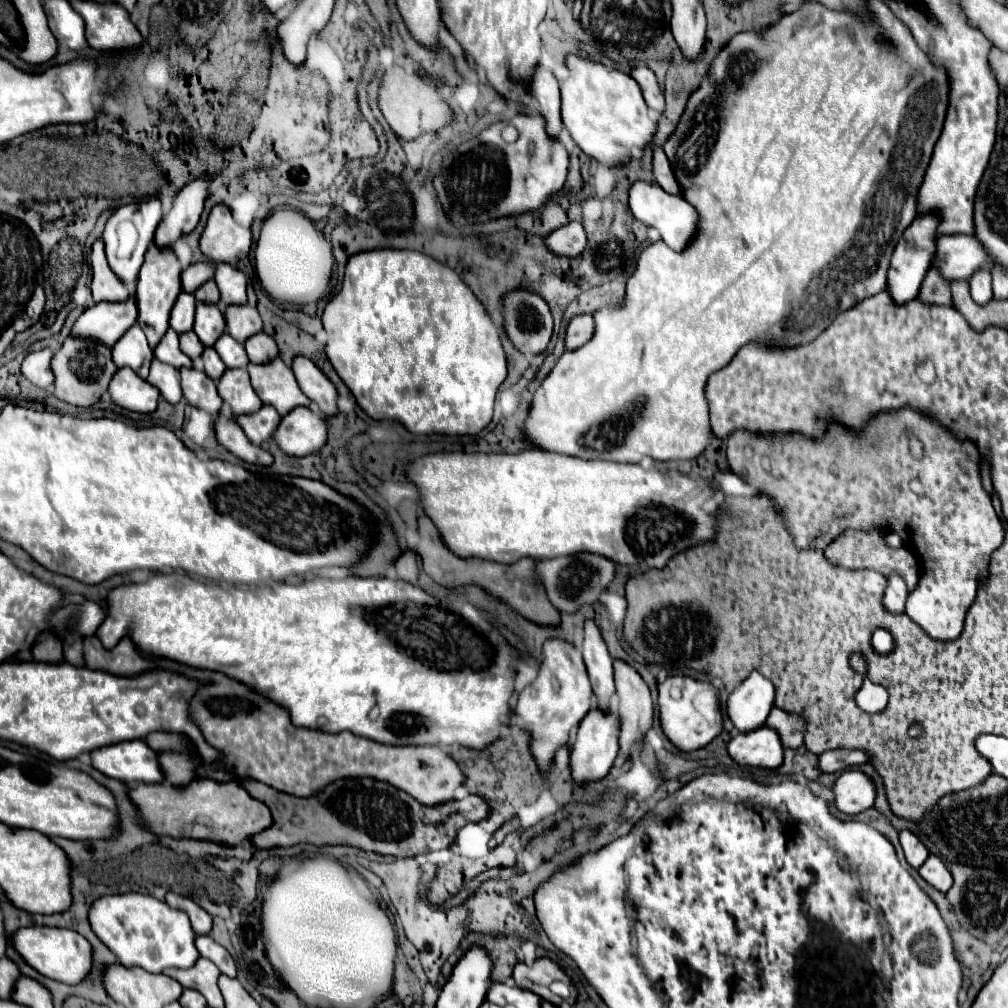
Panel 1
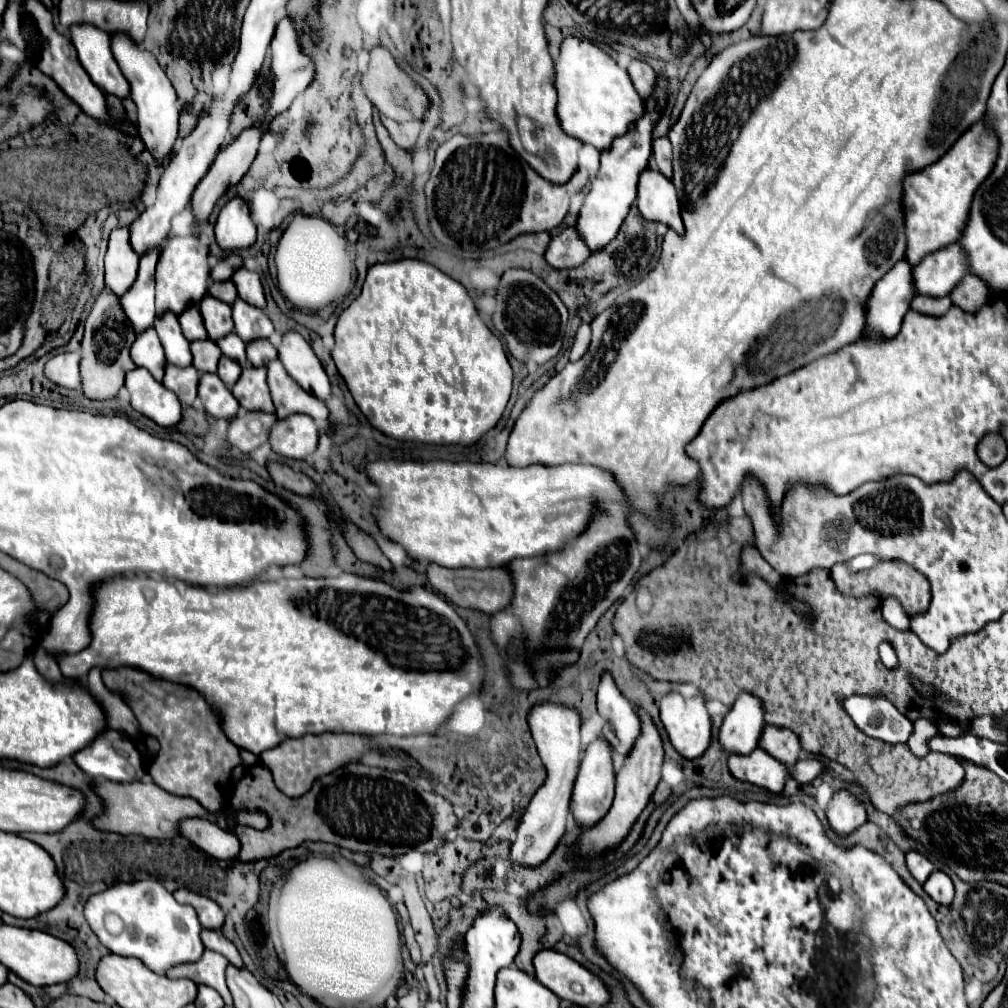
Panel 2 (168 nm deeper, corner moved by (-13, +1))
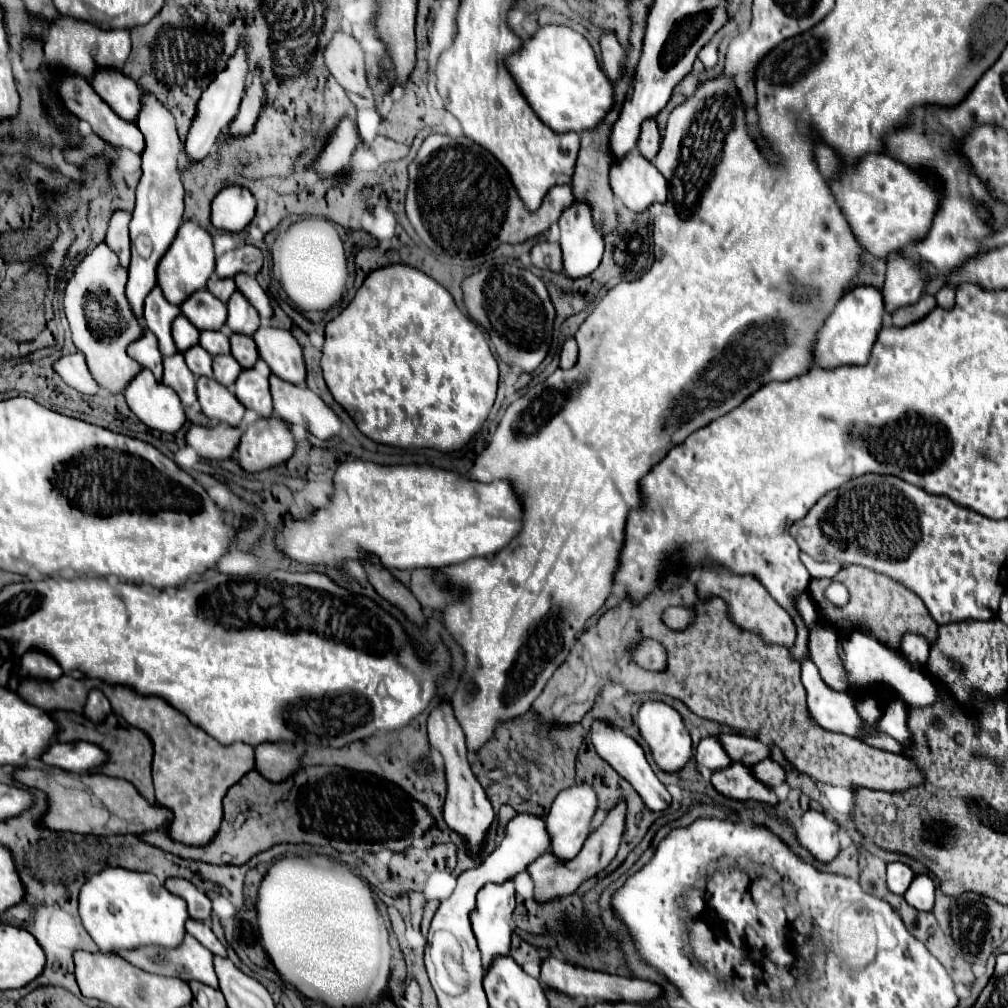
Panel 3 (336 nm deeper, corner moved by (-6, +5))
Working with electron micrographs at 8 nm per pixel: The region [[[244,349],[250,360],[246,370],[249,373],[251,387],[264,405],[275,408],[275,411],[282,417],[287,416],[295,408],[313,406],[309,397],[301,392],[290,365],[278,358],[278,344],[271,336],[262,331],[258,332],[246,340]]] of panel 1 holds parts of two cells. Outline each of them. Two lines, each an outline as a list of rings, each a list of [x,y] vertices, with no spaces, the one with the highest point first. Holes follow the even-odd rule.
[[[258,332],[244,343],[245,353],[253,364],[265,364],[279,355],[278,344],[265,332]]]
[[[277,357],[265,364],[249,363],[246,370],[251,387],[261,402],[275,408],[280,416],[287,416],[298,407],[313,406],[309,397],[301,392],[290,365],[281,358]]]

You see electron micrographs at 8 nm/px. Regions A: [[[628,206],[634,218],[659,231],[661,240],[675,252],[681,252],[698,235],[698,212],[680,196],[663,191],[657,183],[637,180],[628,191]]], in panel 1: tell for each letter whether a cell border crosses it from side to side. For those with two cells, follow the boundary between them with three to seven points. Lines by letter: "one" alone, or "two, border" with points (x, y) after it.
A: one

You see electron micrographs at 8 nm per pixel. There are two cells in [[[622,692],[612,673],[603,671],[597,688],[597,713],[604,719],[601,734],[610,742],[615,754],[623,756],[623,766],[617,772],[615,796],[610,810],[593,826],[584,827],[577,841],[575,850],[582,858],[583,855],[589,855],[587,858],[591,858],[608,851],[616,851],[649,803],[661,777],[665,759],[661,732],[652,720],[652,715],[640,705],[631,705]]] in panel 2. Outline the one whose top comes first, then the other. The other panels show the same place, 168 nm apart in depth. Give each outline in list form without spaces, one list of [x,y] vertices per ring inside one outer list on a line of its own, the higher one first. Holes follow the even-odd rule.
[[[603,671],[597,688],[597,713],[604,719],[602,736],[612,745],[615,754],[626,756],[640,732],[640,721],[633,705],[622,693],[621,686],[617,685],[610,671]]]
[[[633,705],[633,709],[640,721],[639,735],[636,737],[630,751],[626,756],[623,756],[623,766],[617,772],[615,796],[610,810],[593,826],[584,827],[577,841],[575,850],[582,858],[584,858],[583,855],[589,855],[587,858],[591,858],[608,851],[616,851],[622,840],[628,836],[641,811],[649,803],[650,796],[654,793],[660,781],[660,772],[665,759],[663,737],[661,732],[658,731],[656,723],[652,720],[652,715],[644,707]]]

